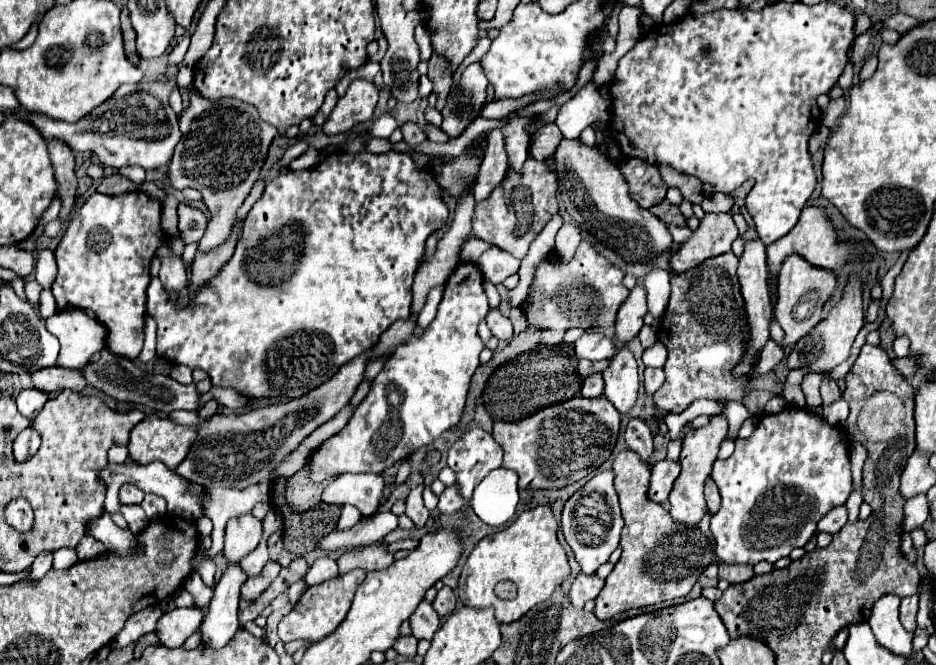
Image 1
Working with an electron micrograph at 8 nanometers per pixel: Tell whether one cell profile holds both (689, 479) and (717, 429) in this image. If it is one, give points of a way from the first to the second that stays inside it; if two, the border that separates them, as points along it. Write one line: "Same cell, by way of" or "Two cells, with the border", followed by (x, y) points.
Same cell, by way of (708, 453)

